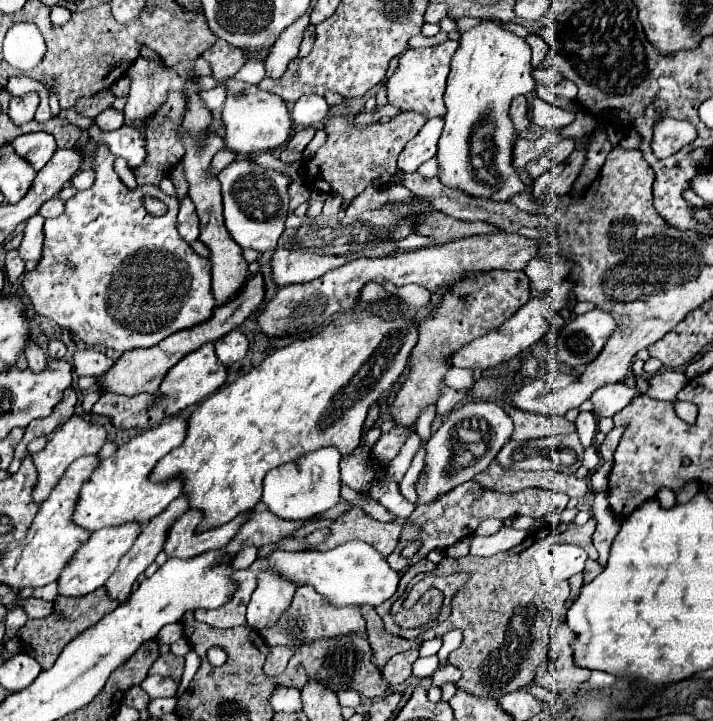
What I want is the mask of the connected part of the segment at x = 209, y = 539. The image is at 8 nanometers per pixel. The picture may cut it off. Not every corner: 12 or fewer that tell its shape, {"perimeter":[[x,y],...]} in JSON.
{"perimeter":[[189,509],[167,531],[167,557],[223,549],[251,513],[195,533],[203,513]]}

